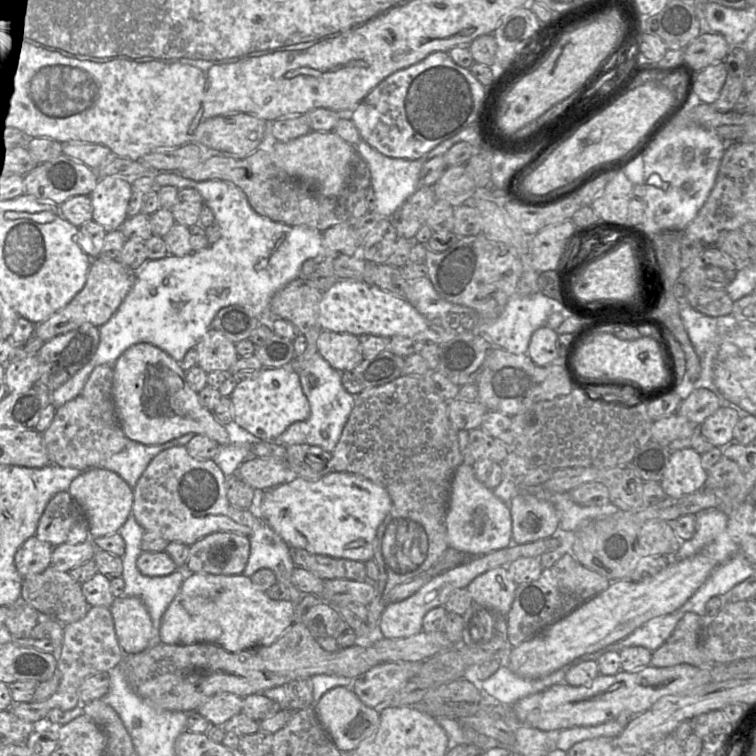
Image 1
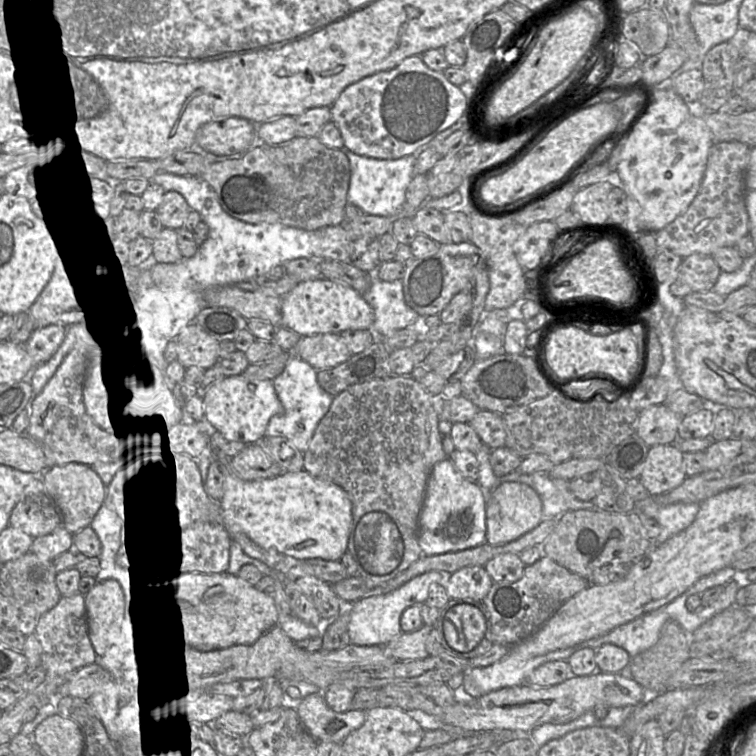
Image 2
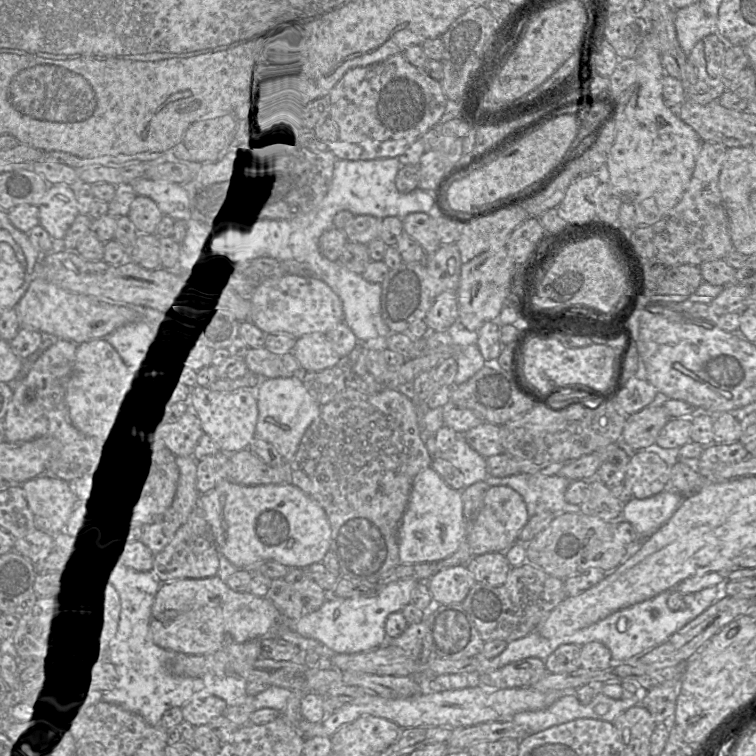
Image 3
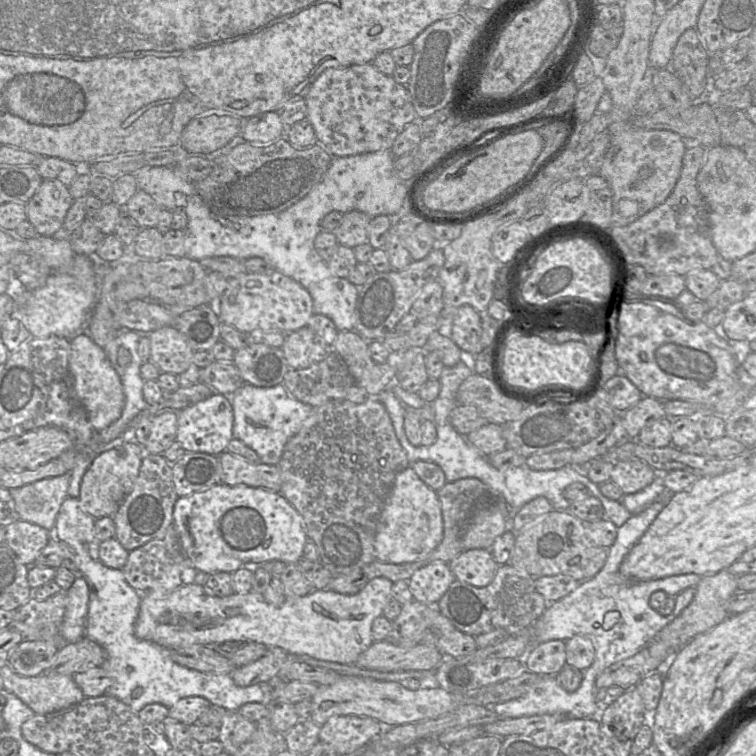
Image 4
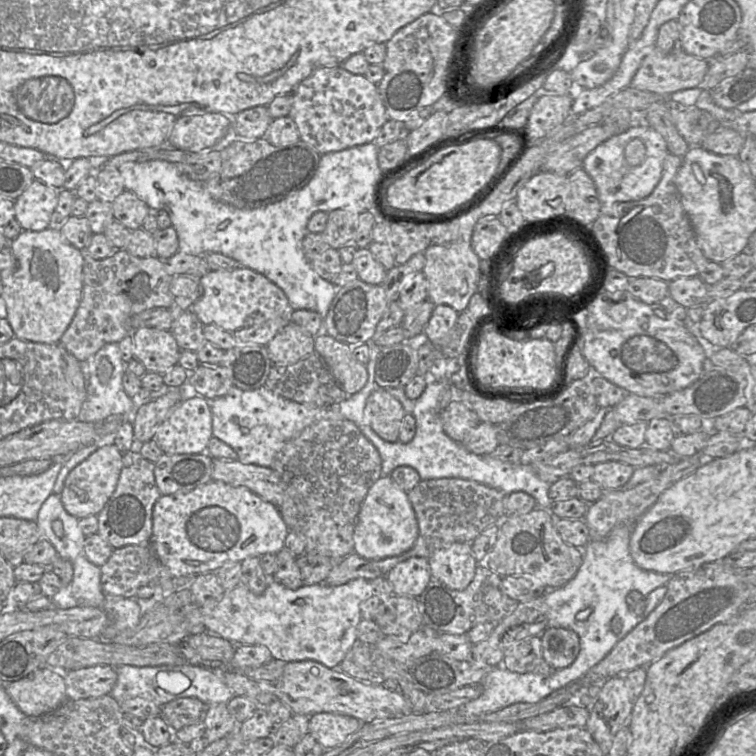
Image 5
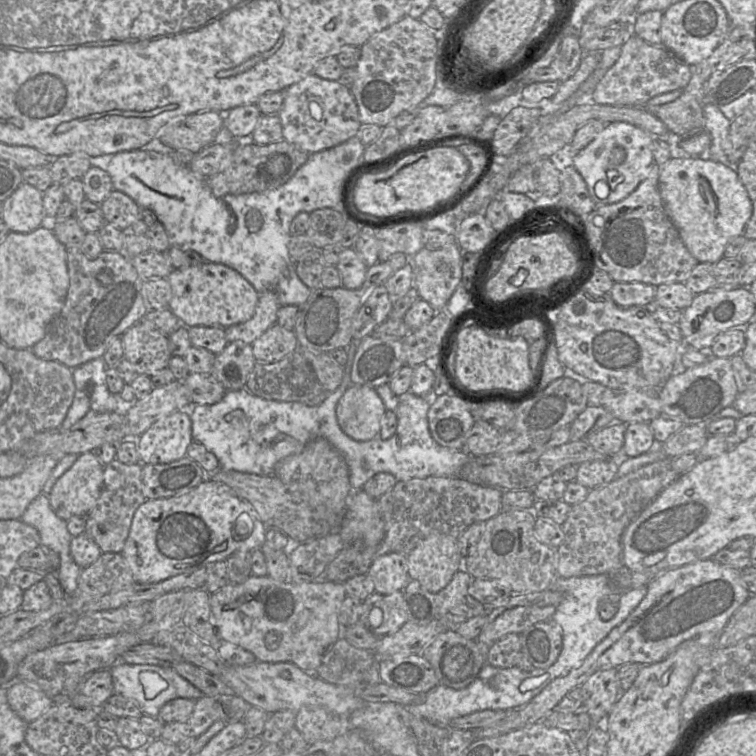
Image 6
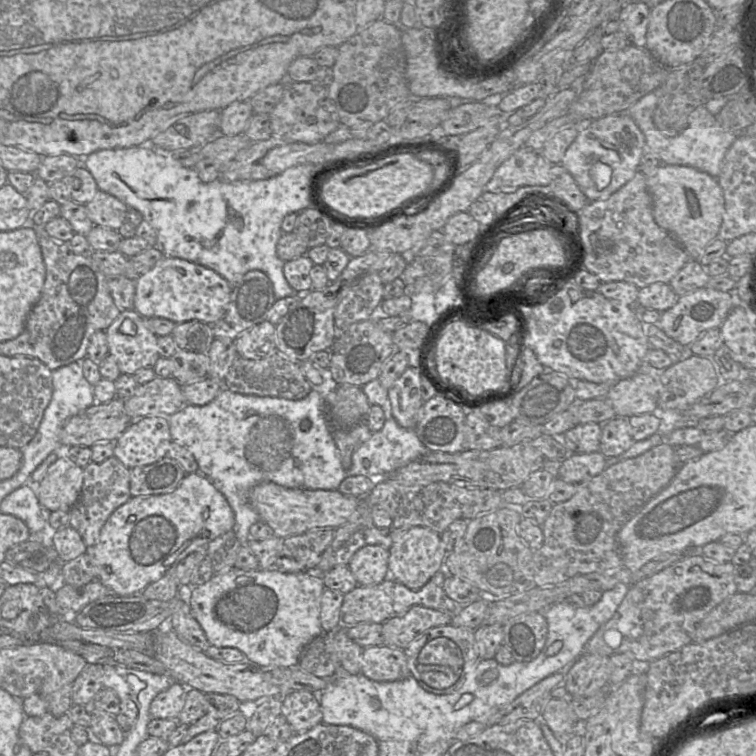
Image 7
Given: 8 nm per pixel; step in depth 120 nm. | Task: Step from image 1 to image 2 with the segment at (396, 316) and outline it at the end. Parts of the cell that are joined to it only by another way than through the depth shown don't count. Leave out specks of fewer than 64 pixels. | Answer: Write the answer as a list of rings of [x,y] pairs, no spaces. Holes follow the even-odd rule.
[[[324,278],[298,283],[282,300],[282,326],[303,336],[340,334],[346,330],[371,330],[374,310],[363,293],[343,283]]]

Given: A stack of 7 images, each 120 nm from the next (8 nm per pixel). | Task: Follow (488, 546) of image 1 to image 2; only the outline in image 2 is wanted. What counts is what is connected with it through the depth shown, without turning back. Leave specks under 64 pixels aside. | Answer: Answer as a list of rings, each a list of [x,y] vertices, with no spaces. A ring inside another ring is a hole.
[[[450,459],[434,465],[428,478],[419,517],[419,545],[423,556],[436,556],[474,548],[486,543],[488,493],[464,478]]]

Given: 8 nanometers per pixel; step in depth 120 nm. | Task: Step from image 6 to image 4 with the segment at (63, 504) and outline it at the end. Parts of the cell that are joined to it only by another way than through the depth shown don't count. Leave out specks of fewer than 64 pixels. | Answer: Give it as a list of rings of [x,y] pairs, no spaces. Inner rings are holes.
[[[125,443],[97,456],[80,483],[77,499],[83,510],[94,519],[113,517],[138,476],[145,454],[146,451],[141,444]]]

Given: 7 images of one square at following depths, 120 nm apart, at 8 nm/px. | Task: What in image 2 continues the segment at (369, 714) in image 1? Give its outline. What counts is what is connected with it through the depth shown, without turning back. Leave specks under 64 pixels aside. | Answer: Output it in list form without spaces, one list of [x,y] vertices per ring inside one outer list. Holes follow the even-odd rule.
[[[322,692],[307,696],[296,708],[296,711],[303,726],[317,741],[336,742],[339,744],[352,731],[361,727],[366,718],[364,710],[334,711],[326,703]]]

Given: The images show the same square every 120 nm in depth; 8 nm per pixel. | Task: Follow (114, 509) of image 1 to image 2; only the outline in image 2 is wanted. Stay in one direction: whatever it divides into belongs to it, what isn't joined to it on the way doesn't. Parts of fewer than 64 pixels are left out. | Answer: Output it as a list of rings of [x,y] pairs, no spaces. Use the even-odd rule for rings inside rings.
[[[69,463],[62,466],[53,466],[41,475],[44,491],[58,506],[63,526],[72,534],[90,527],[98,511],[105,503],[107,487],[97,472],[89,466]]]

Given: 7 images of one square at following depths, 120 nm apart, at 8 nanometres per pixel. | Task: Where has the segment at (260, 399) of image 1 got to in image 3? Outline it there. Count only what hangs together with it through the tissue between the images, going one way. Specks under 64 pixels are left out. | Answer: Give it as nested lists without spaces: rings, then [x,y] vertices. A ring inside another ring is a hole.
[[[194,386],[184,391],[182,402],[185,402],[188,413],[198,418],[203,434],[208,435],[216,443],[221,453],[238,452],[247,448],[255,439],[258,407],[254,389],[218,392],[210,391],[206,387]]]

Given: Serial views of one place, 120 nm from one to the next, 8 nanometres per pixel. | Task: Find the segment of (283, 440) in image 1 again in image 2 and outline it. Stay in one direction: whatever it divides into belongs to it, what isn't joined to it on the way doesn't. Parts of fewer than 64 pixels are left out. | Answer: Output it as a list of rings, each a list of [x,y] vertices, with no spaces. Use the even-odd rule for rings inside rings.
[[[293,358],[283,372],[272,380],[283,410],[271,417],[266,436],[286,438],[299,450],[308,447],[317,425],[329,411],[334,399],[334,396],[319,385],[317,374],[318,371],[307,362]]]

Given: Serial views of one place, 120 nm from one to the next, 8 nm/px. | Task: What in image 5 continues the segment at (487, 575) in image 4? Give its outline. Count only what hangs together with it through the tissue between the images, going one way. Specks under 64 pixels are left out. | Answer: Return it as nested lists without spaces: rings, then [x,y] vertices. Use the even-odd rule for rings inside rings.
[[[454,542],[436,550],[429,558],[432,579],[451,589],[463,590],[475,577],[479,566],[471,543]]]

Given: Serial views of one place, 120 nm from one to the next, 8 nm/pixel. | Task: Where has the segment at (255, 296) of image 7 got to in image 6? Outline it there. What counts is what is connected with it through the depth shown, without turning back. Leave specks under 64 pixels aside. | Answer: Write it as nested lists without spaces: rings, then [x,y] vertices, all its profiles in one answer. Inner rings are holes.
[[[272,289],[258,292],[259,298],[253,316],[242,323],[224,328],[228,342],[252,344],[268,328],[277,322],[277,311],[281,307],[277,294]]]

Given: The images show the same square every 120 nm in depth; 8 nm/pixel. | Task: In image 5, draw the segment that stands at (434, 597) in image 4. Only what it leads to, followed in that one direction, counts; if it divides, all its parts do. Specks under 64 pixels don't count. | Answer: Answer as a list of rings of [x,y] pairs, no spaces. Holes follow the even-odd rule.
[[[412,557],[398,563],[387,575],[395,595],[419,596],[432,579],[428,558]]]

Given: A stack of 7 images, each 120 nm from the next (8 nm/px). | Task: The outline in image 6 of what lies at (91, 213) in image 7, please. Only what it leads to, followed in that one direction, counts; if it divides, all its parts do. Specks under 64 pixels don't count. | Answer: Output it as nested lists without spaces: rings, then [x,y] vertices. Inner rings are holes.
[[[117,190],[105,198],[100,208],[105,222],[121,230],[141,219],[141,210],[144,209],[128,195]]]

